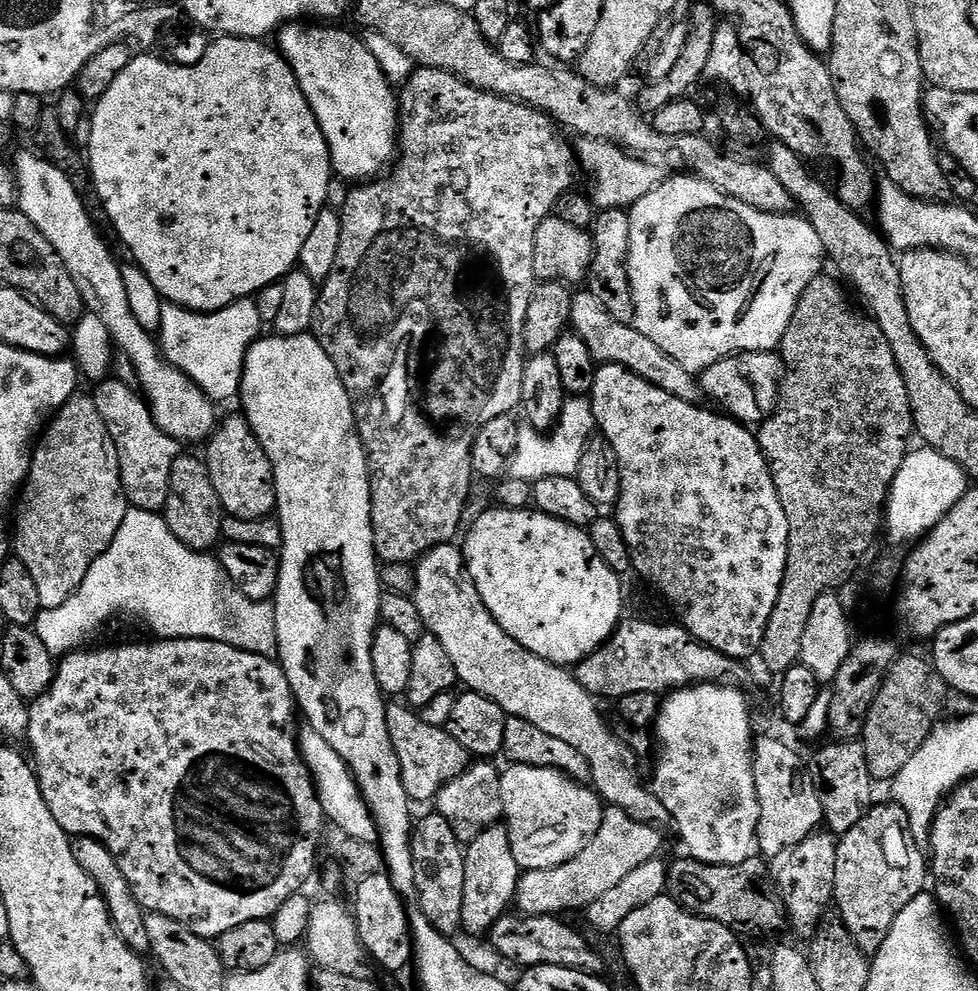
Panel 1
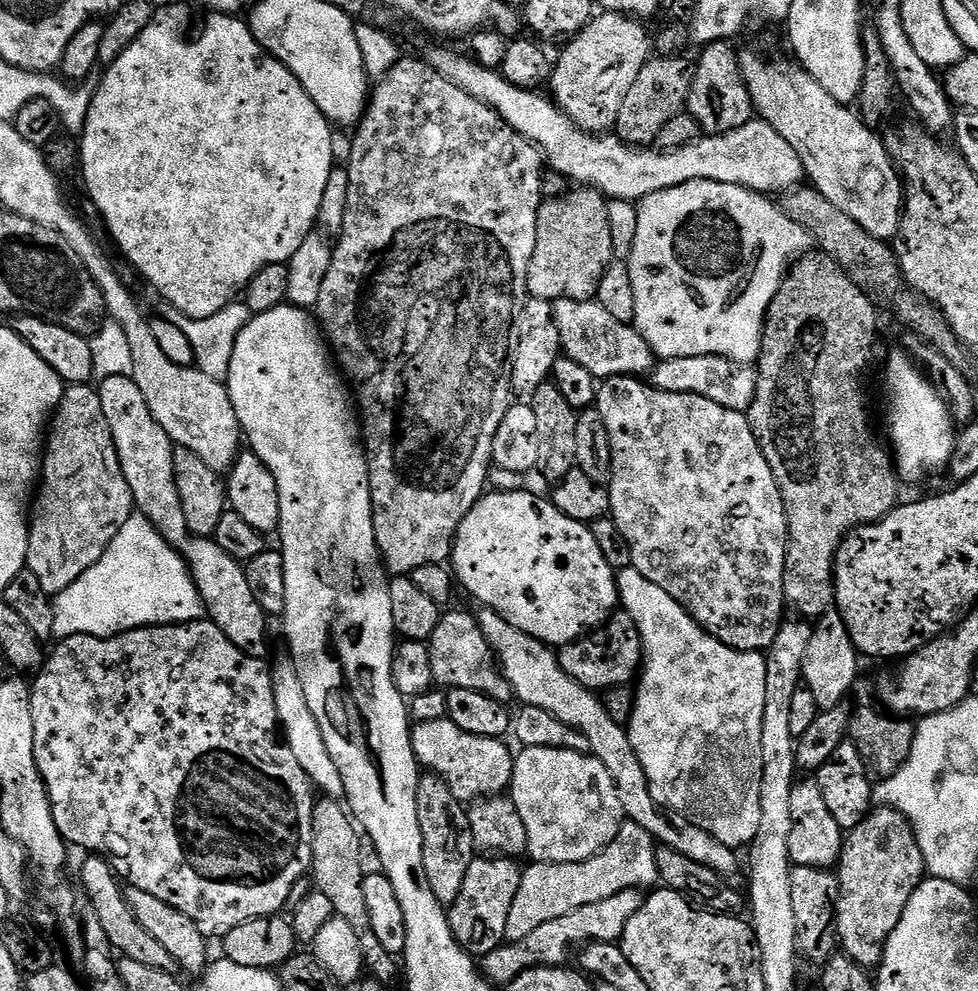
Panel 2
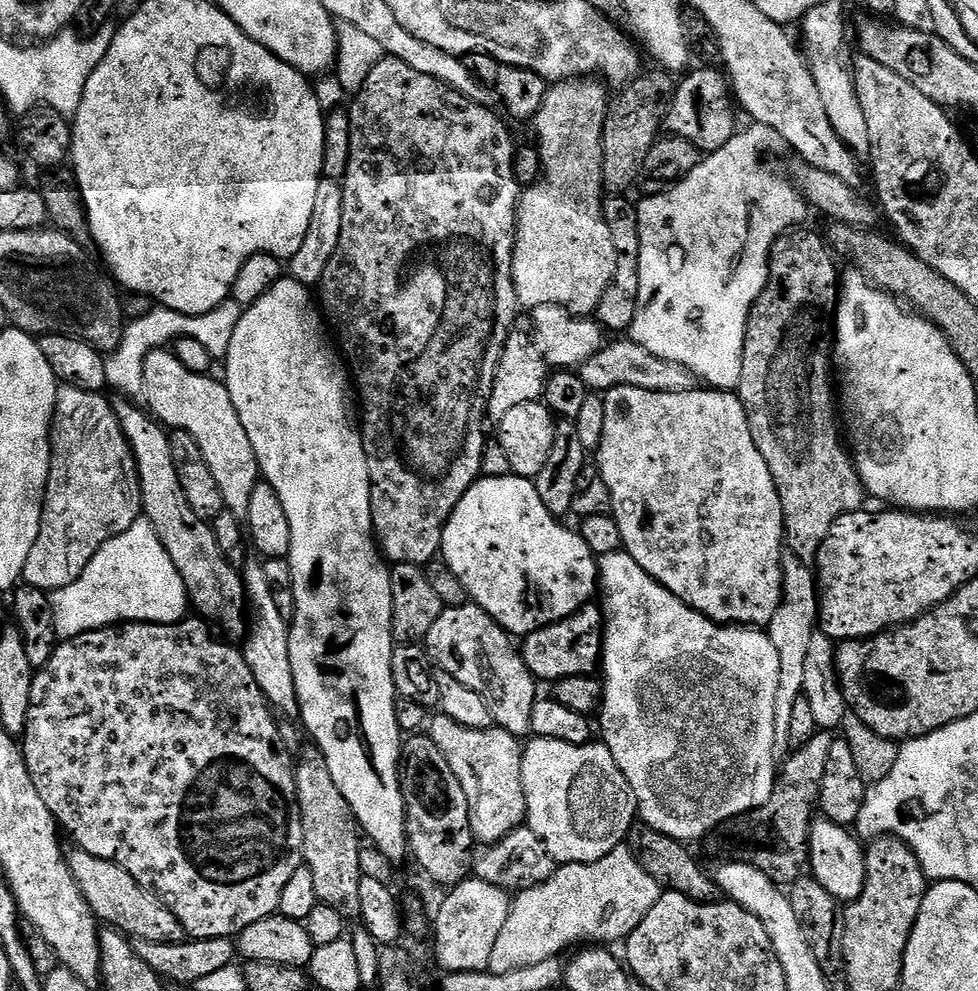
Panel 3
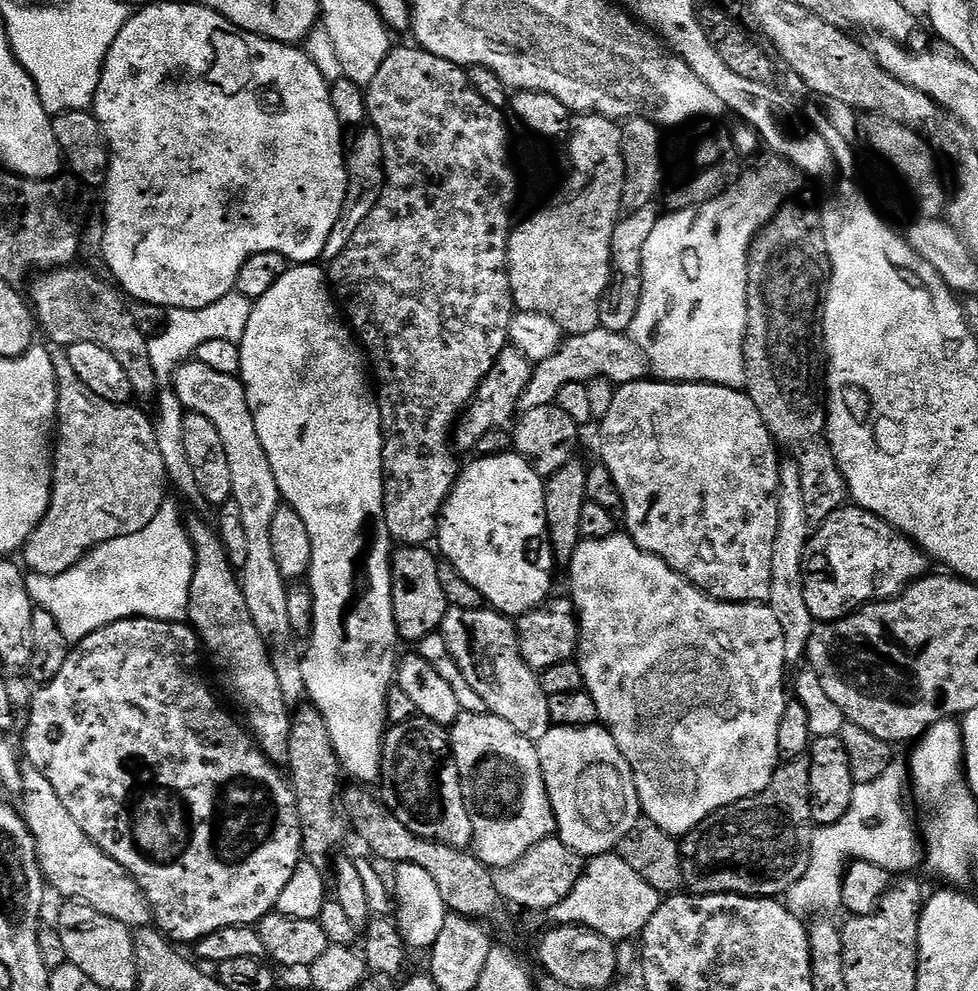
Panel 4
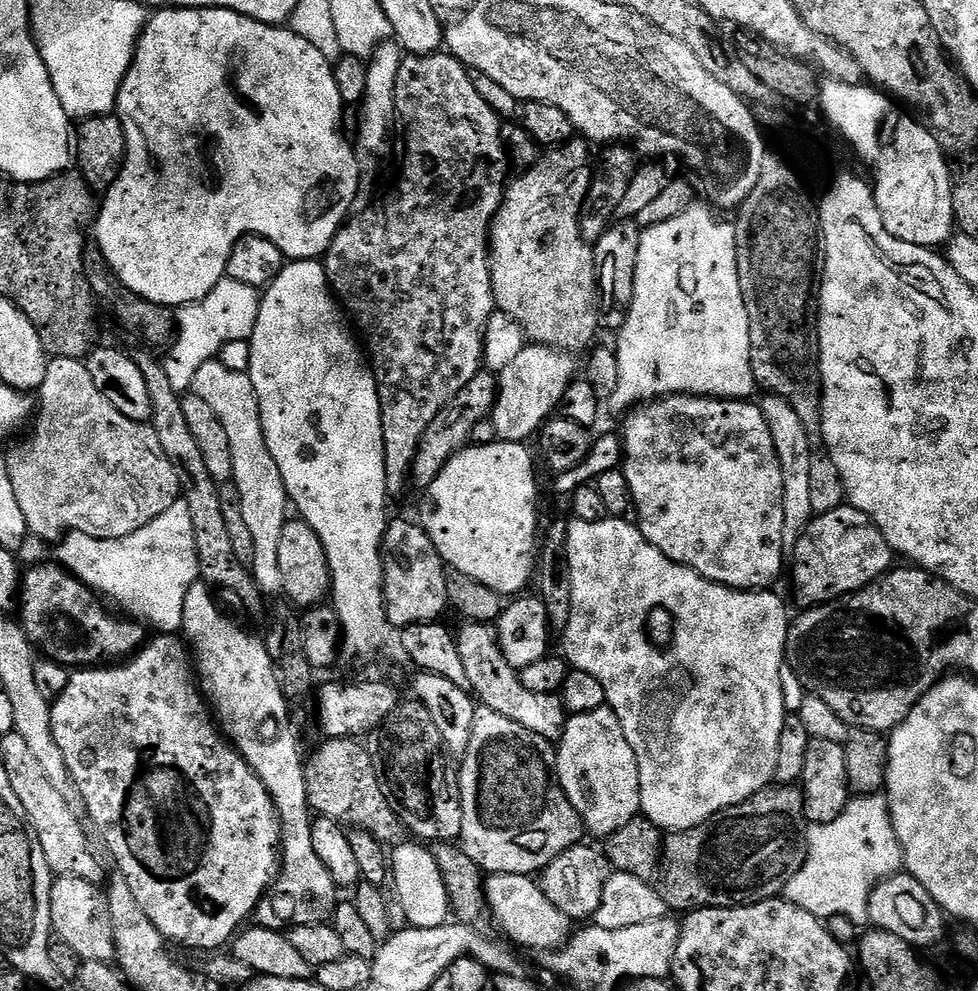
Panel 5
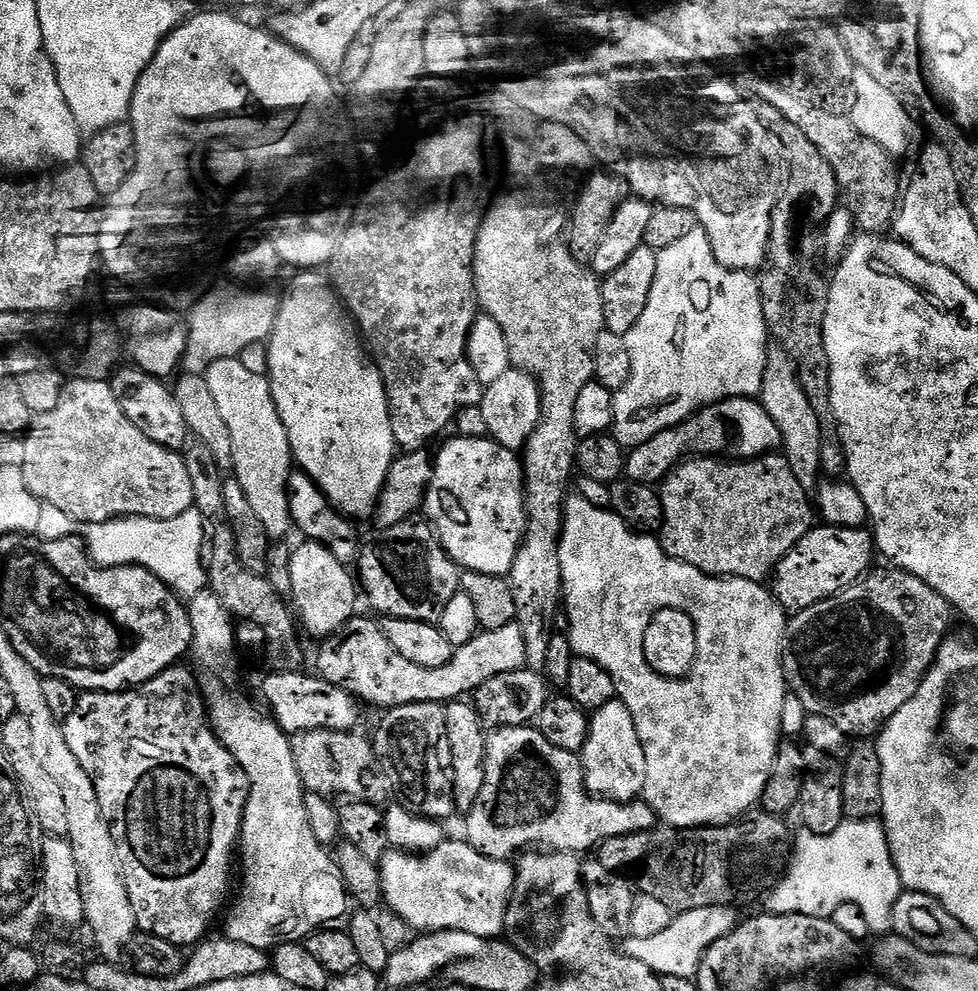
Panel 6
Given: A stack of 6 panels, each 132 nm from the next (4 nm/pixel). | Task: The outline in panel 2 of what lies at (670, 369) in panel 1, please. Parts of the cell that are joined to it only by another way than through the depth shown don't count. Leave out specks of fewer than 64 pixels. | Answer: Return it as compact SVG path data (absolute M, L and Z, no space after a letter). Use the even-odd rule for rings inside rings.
M595 298L554 300L552 309L563 355L578 362L578 366L583 366L585 370L590 370L590 374L596 377L597 381L603 382L612 376L640 378L651 373L657 363L658 357L646 342L646 338L642 338L632 324L618 322L618 318L613 318Z

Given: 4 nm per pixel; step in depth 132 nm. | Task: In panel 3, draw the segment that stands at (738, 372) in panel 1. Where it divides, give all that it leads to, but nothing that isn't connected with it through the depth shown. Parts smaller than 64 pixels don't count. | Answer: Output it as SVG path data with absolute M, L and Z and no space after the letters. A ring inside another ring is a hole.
M616 338L605 343L594 358L580 365L578 375L589 390L603 394L618 386L634 386L638 390L654 390L655 392L689 392L697 387L696 375L686 366L678 366L678 362L666 362L658 358L658 354L650 354L642 346L635 344L631 338Z

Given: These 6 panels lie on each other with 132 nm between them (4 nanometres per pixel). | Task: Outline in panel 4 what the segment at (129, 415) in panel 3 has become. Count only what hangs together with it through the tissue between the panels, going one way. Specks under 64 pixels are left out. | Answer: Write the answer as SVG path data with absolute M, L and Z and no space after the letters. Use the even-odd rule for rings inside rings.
M192 519L187 521L186 527L196 555L196 565L190 582L187 623L199 634L203 651L207 659L208 656L212 659L225 690L244 711L243 719L246 724L248 719L247 727L256 745L267 754L273 764L287 765L292 718L290 707L284 701L280 676L268 657L269 647L258 634L254 618L250 618L250 606L246 606L241 577L228 560L219 531L213 525L211 528L207 519Z

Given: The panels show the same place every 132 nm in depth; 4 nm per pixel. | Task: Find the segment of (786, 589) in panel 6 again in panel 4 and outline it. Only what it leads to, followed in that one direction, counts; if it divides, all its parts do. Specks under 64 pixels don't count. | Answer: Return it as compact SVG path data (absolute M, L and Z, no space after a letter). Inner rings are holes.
M845 506L809 535L804 551L804 593L813 621L841 620L878 600L893 600L929 575L930 560L899 530L859 506Z

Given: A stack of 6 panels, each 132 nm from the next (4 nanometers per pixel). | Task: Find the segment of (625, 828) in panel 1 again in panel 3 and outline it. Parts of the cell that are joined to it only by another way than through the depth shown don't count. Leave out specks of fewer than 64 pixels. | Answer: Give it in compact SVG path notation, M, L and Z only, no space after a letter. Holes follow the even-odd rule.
M627 846L610 850L610 854L606 854L606 858L602 858L598 862L590 862L589 864L561 864L553 871L552 875L549 876L547 880L543 880L540 884L536 884L532 888L525 888L515 893L510 914L506 918L504 925L502 925L502 931L498 934L494 951L490 953L488 971L494 974L506 974L510 970L522 970L522 966L532 966L534 962L544 962L559 957L561 955L560 951L562 951L567 944L574 943L575 940L584 940L580 942L608 942L604 940L627 941L630 933L638 926L638 922L642 922L642 918L646 918L646 914L650 914L650 906L654 906L654 902L658 902L660 895L662 895L660 883L654 878L650 878L650 874L646 874L644 867L638 863L636 856Z

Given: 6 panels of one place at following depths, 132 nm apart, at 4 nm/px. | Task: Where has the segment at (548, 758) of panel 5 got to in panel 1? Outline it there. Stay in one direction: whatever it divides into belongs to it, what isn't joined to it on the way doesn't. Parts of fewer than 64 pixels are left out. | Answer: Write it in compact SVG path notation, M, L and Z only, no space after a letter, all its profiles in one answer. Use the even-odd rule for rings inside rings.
M392 702L387 705L388 732L398 756L402 786L406 786L409 801L435 801L440 788L467 770L470 757L456 739L448 733L447 727L430 726L407 703Z

